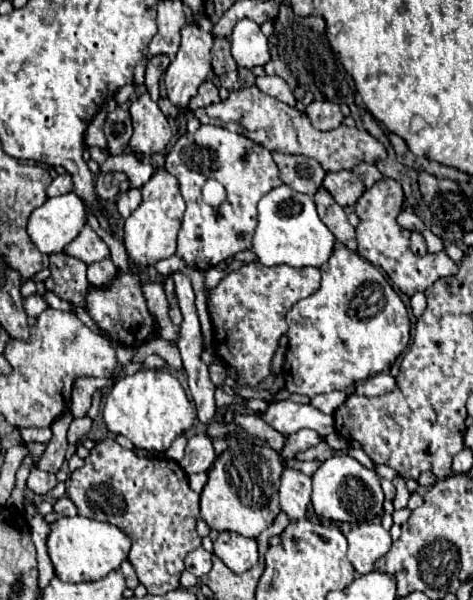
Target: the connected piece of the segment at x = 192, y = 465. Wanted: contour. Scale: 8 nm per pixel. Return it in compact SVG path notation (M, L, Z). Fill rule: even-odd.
M193 435L187 441L185 447L185 457L179 463L185 473L203 473L207 471L215 461L215 451L213 451L213 441L205 435Z

